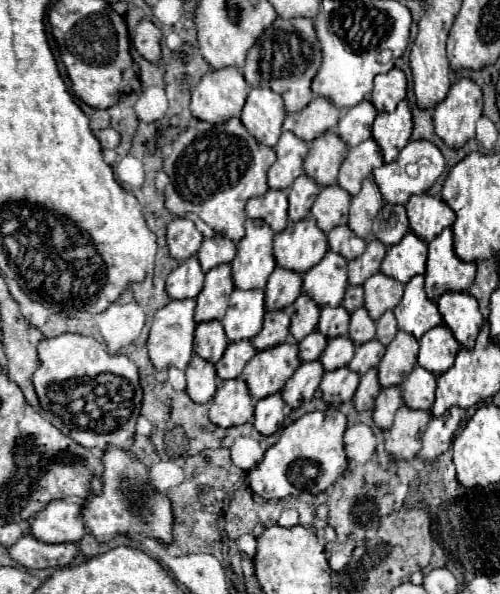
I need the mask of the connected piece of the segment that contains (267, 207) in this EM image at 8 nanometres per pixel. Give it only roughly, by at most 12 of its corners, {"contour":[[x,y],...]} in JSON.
{"contour":[[268,189],[246,203],[274,233],[288,225],[286,191]]}

